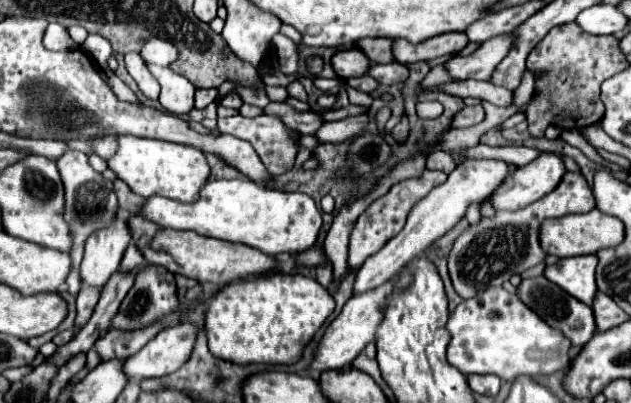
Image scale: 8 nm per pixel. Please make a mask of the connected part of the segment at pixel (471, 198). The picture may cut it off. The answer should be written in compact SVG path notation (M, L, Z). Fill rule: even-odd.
M480 159L480 161L460 163L440 187L434 187L434 191L430 191L416 207L412 207L404 229L394 239L390 239L382 247L382 251L378 251L370 259L366 259L362 269L356 273L354 293L364 293L364 291L374 289L380 283L392 279L410 259L422 255L436 239L440 239L446 231L450 231L464 217L466 209L472 203L486 199L506 179L508 173L510 173L510 167L506 161Z

